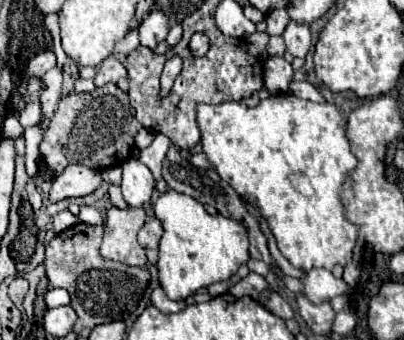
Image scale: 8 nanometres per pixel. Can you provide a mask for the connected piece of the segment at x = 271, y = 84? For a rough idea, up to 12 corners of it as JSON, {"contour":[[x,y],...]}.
{"contour":[[282,57],[264,63],[270,95],[288,93],[292,65]]}

